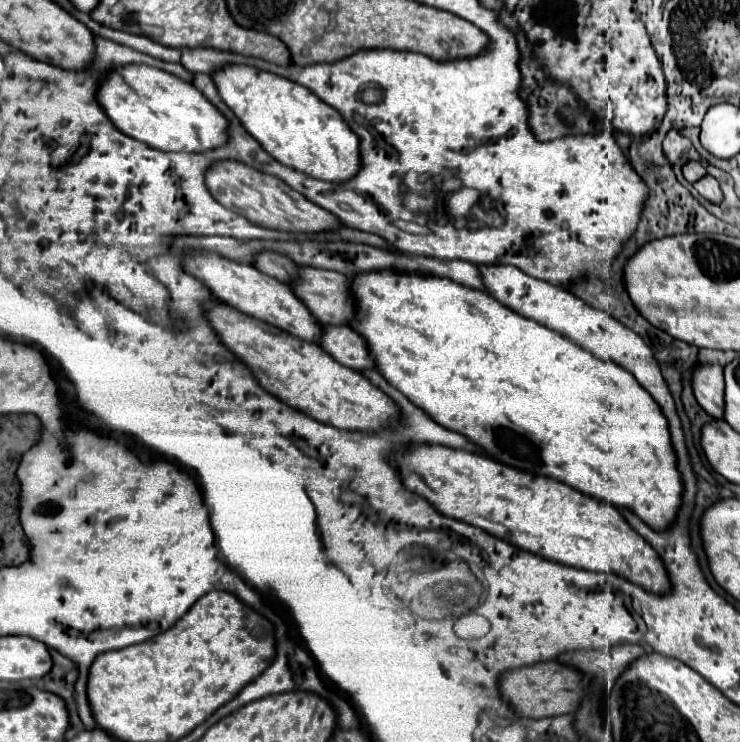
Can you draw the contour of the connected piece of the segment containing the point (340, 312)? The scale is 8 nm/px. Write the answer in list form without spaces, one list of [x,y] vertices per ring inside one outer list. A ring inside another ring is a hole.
[[[296,266],[296,280],[290,282],[292,292],[312,310],[314,318],[322,324],[348,324],[354,316],[354,304],[352,296],[348,292],[348,276],[332,270],[312,268],[312,266]]]

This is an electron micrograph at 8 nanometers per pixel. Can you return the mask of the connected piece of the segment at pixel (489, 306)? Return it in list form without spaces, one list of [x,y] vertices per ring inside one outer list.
[[[384,270],[384,272],[364,272],[364,276],[352,274],[352,280],[356,280],[356,296],[360,296],[360,320],[356,320],[356,324],[352,324],[352,330],[356,330],[356,332],[364,338],[364,342],[366,342],[370,354],[372,354],[374,368],[376,368],[394,388],[398,388],[404,396],[408,396],[408,400],[410,400],[414,406],[422,408],[428,416],[432,416],[432,420],[436,420],[438,424],[442,424],[444,428],[448,428],[448,430],[452,430],[452,432],[458,432],[458,434],[466,436],[470,442],[478,444],[484,452],[488,452],[488,456],[492,456],[494,460],[498,460],[498,462],[502,462],[502,464],[514,466],[514,468],[524,470],[524,472],[530,472],[530,474],[542,474],[542,476],[548,476],[548,478],[556,478],[558,482],[564,482],[564,484],[568,484],[568,486],[572,486],[572,488],[576,488],[576,490],[580,490],[580,492],[584,492],[584,494],[588,494],[588,496],[594,496],[594,498],[598,498],[598,500],[606,500],[606,502],[610,502],[610,504],[614,504],[614,506],[626,506],[626,508],[630,508],[640,520],[644,520],[644,522],[646,522],[648,526],[652,526],[652,528],[666,530],[666,528],[672,524],[672,520],[674,520],[674,516],[676,516],[676,512],[678,512],[678,508],[680,508],[682,484],[680,484],[680,474],[678,474],[678,468],[676,468],[676,456],[674,456],[674,450],[672,450],[672,446],[670,446],[668,422],[666,422],[666,418],[662,416],[658,404],[656,404],[656,402],[652,400],[652,396],[636,382],[636,378],[634,378],[632,374],[628,374],[628,372],[626,372],[624,368],[620,368],[616,362],[596,358],[594,354],[586,352],[584,348],[580,348],[578,344],[574,344],[572,340],[568,340],[566,336],[562,336],[562,334],[550,330],[550,328],[546,328],[546,326],[542,326],[542,324],[538,324],[538,322],[534,322],[534,320],[530,320],[530,318],[524,318],[524,316],[520,316],[518,312],[512,312],[508,306],[504,306],[504,304],[500,304],[498,300],[494,300],[488,292],[476,292],[476,288],[464,288],[464,286],[460,286],[460,284],[452,284],[452,280],[440,280],[440,276],[400,276],[400,272],[392,272],[392,270]]]

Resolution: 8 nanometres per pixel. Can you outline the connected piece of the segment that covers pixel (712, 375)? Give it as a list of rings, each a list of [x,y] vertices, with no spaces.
[[[698,364],[692,372],[692,392],[696,402],[714,418],[724,414],[724,376],[718,364]]]

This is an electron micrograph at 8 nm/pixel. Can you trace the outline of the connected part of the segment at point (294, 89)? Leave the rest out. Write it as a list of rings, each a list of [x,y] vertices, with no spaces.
[[[246,64],[222,66],[212,72],[212,82],[216,82],[220,98],[236,114],[246,132],[282,164],[326,182],[344,182],[360,168],[358,136],[332,106],[308,88]]]

